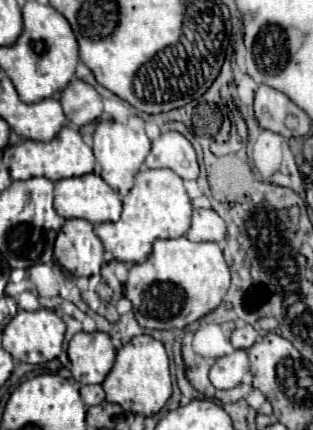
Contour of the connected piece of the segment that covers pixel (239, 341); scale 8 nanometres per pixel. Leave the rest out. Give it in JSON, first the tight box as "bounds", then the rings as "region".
{"bounds":[230,325,258,349],"region":[[[244,325],[244,327],[234,329],[230,341],[232,341],[234,349],[250,349],[256,343],[256,337],[258,337],[258,333],[254,331],[254,327],[252,325]]]}

